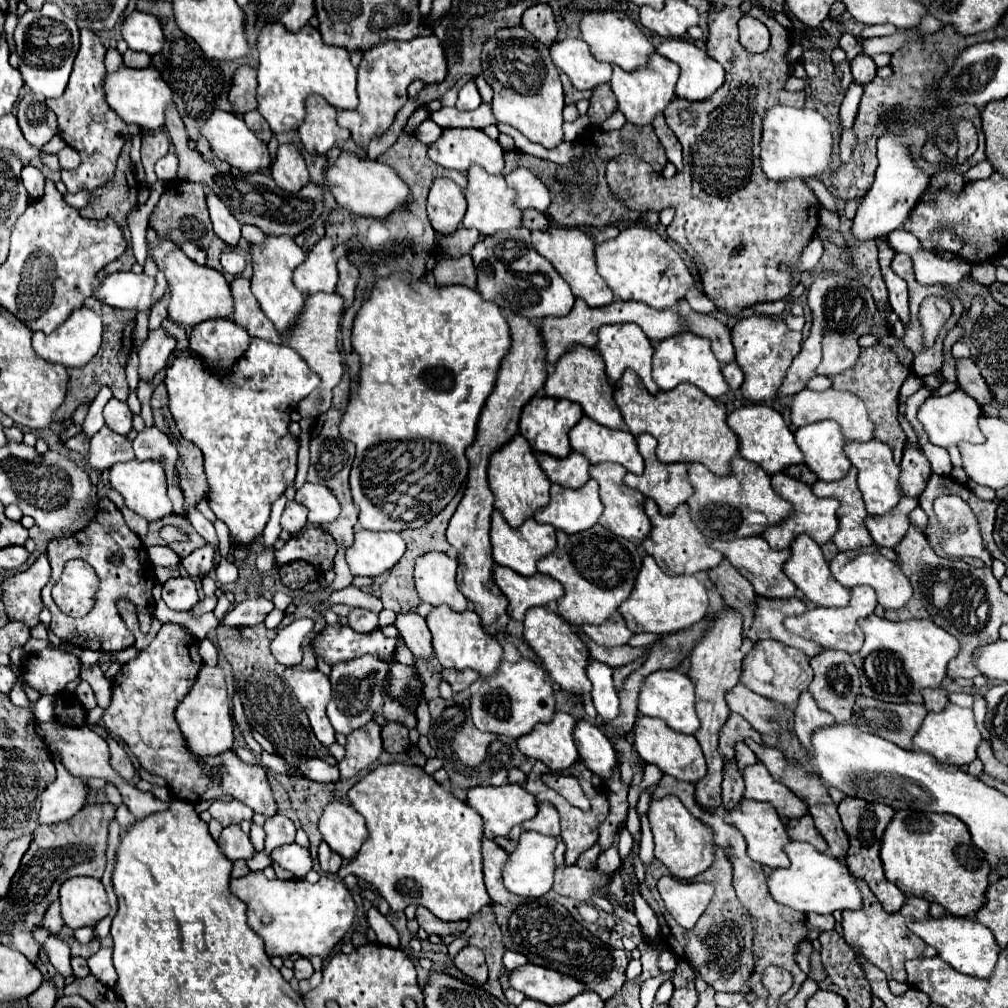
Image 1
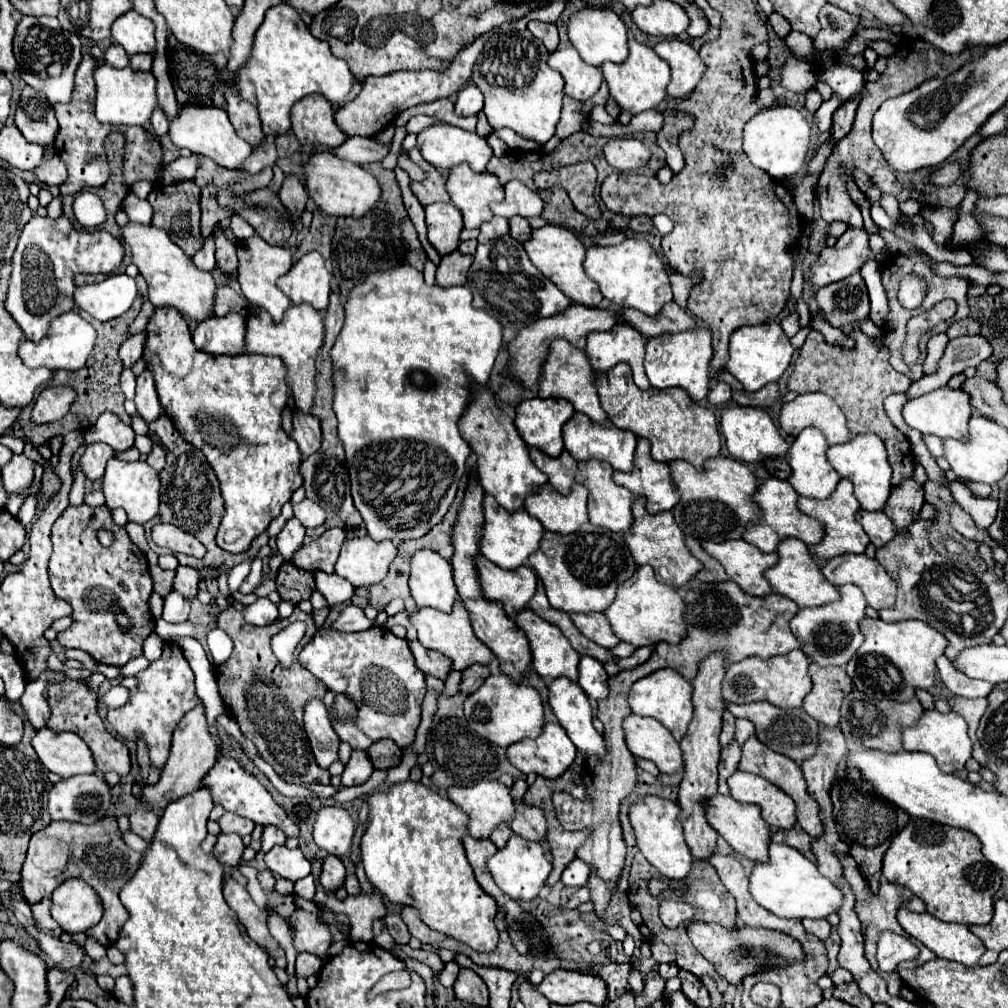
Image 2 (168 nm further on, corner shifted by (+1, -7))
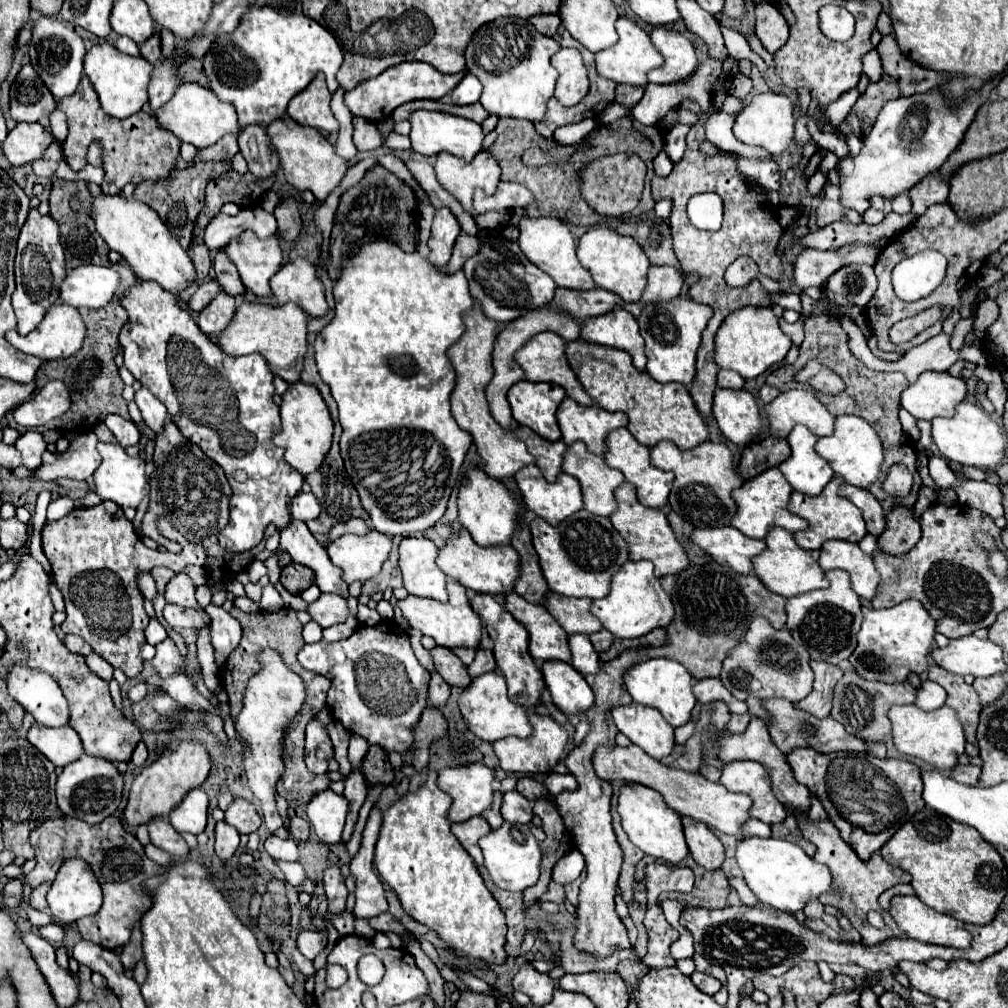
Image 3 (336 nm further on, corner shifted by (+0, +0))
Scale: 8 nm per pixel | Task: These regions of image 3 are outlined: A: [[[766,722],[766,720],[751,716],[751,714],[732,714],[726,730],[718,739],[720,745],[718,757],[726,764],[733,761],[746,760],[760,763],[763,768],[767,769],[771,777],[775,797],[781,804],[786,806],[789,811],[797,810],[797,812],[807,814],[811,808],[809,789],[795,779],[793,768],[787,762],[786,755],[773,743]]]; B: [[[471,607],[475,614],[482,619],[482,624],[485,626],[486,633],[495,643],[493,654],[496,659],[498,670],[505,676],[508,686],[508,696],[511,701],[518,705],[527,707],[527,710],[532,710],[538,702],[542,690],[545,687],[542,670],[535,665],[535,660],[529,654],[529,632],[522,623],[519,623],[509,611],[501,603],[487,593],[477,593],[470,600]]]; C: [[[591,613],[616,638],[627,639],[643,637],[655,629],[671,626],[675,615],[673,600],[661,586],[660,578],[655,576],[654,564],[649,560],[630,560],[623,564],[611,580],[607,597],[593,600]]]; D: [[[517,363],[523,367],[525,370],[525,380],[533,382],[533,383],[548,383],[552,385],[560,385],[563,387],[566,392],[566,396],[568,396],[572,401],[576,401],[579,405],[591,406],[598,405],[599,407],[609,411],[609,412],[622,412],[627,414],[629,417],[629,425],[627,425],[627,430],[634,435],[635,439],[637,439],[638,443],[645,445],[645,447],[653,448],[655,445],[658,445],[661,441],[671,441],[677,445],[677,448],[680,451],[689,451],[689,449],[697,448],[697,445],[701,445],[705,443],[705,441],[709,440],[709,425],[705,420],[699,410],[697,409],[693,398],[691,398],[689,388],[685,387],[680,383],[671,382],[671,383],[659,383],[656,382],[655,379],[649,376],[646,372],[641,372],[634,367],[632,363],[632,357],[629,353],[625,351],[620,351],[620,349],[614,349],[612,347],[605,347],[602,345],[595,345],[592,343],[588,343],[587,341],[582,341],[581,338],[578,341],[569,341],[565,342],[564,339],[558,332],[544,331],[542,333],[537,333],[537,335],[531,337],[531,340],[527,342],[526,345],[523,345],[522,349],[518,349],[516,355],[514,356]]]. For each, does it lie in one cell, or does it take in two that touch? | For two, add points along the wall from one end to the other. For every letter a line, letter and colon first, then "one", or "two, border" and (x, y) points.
A: two, border (752, 716), (741, 732), (730, 733), (725, 731)
B: one
C: one
D: two, border (567, 342), (565, 354), (568, 364), (594, 403)

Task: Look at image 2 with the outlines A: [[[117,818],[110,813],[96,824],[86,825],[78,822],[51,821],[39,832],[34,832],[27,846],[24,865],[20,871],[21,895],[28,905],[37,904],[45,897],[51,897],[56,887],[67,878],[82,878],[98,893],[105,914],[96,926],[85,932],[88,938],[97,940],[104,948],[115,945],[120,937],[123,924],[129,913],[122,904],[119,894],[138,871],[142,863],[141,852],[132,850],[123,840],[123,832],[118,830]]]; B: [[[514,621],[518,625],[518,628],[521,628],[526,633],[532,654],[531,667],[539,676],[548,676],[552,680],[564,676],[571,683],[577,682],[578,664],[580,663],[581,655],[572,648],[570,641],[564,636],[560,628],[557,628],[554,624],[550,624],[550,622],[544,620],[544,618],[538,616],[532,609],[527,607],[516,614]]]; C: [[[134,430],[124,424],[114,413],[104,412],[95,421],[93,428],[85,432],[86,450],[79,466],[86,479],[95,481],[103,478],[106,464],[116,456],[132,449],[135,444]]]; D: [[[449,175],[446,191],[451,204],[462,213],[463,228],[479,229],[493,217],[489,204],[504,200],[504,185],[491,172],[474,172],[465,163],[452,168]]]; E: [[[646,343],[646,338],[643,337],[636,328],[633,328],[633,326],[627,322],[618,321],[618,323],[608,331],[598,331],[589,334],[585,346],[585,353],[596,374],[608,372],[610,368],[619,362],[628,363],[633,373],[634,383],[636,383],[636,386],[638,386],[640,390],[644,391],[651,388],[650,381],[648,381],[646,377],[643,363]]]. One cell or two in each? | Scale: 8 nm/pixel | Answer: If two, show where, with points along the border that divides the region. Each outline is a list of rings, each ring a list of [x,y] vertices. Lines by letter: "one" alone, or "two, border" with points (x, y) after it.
A: one
B: one
C: two, border (86, 444), (90, 442), (103, 442), (116, 452)
D: one
E: one

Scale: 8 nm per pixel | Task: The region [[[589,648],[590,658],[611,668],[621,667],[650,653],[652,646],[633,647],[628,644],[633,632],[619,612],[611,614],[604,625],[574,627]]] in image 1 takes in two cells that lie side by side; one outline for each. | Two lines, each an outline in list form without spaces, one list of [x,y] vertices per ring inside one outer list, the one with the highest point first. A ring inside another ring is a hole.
[[[619,612],[611,614],[604,625],[583,625],[582,633],[602,647],[620,647],[628,644],[633,632],[628,629],[627,622]]]
[[[574,627],[575,631],[579,633],[583,642],[587,644],[589,648],[590,658],[601,661],[603,664],[609,665],[611,668],[621,667],[632,663],[633,661],[640,659],[642,656],[650,653],[652,646],[645,647],[633,647],[631,644],[625,644],[620,647],[602,647],[595,643],[593,640],[589,640],[582,633],[582,629]]]

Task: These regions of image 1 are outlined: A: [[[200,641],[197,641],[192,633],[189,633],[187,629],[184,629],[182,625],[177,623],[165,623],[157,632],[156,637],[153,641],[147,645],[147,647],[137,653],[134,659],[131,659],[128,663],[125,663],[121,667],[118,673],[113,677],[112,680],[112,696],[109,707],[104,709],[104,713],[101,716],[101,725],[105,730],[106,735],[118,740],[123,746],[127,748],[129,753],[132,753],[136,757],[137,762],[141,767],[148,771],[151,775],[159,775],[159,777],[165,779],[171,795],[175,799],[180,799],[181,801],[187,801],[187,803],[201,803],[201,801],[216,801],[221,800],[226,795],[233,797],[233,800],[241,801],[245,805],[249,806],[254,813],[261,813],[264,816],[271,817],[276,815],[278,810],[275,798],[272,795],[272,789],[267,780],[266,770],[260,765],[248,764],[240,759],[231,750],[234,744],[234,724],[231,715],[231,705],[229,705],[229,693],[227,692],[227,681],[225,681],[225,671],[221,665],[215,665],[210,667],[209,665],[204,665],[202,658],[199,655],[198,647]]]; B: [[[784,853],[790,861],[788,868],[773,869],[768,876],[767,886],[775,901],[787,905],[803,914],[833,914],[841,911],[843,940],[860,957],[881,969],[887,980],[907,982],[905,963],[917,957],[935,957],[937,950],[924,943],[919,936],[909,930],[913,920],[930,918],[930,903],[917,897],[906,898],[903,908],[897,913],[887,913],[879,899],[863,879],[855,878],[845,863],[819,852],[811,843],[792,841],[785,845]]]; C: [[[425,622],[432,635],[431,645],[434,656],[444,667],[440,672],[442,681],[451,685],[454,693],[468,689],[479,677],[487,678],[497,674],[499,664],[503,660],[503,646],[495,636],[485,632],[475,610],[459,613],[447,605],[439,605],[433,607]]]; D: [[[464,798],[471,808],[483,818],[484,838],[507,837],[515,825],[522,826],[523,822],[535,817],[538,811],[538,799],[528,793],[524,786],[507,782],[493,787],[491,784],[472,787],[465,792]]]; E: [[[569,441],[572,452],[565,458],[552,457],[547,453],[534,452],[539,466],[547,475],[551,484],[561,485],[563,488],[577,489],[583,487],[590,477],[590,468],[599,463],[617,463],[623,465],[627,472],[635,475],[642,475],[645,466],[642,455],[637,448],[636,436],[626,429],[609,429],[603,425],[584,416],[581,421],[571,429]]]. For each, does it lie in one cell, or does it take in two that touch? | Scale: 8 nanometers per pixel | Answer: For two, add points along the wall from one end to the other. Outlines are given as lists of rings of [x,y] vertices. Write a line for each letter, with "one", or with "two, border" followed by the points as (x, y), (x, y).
A: two, border (203, 665), (174, 709), (174, 719), (186, 745), (196, 755), (204, 756), (230, 750)
B: two, border (858, 879), (857, 885), (862, 894), (862, 906), (859, 909), (846, 909), (842, 912)
C: two, border (444, 668), (455, 668), (457, 670), (470, 668), (480, 676)
D: one
E: two, border (572, 451), (580, 452), (591, 466)

